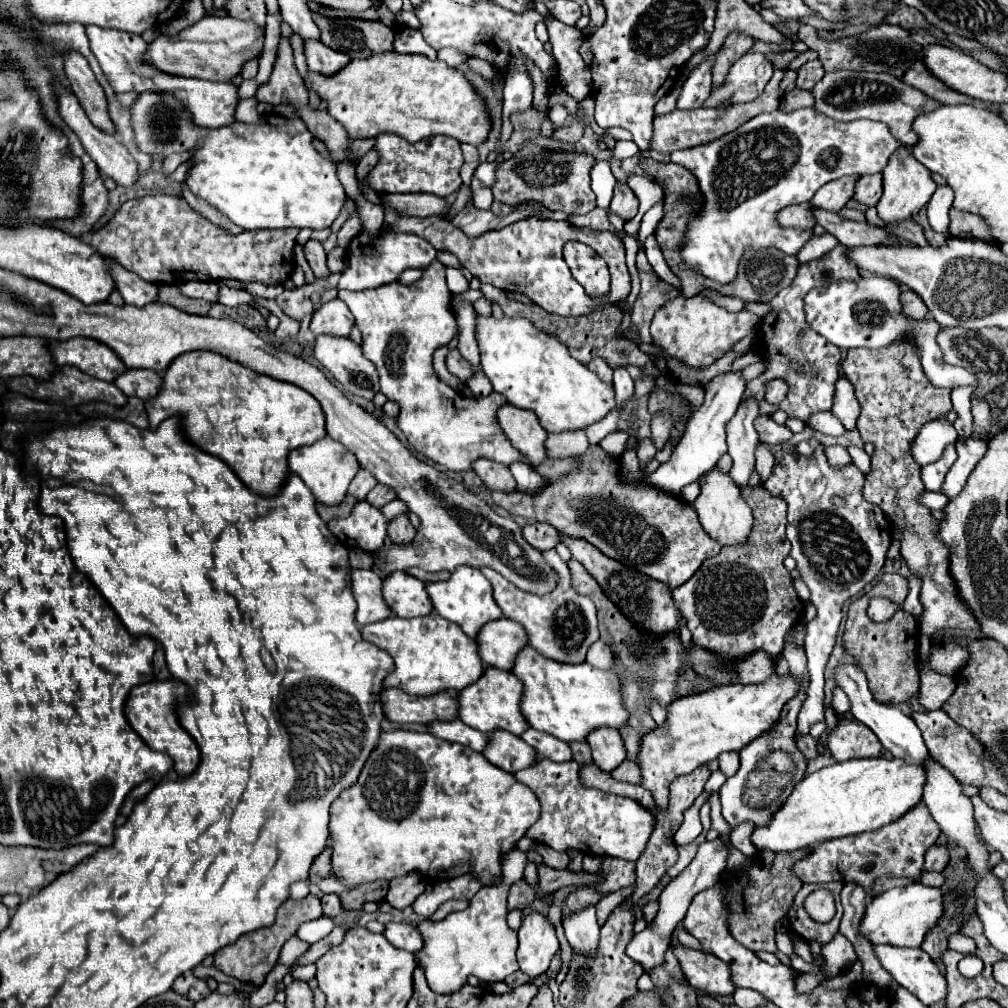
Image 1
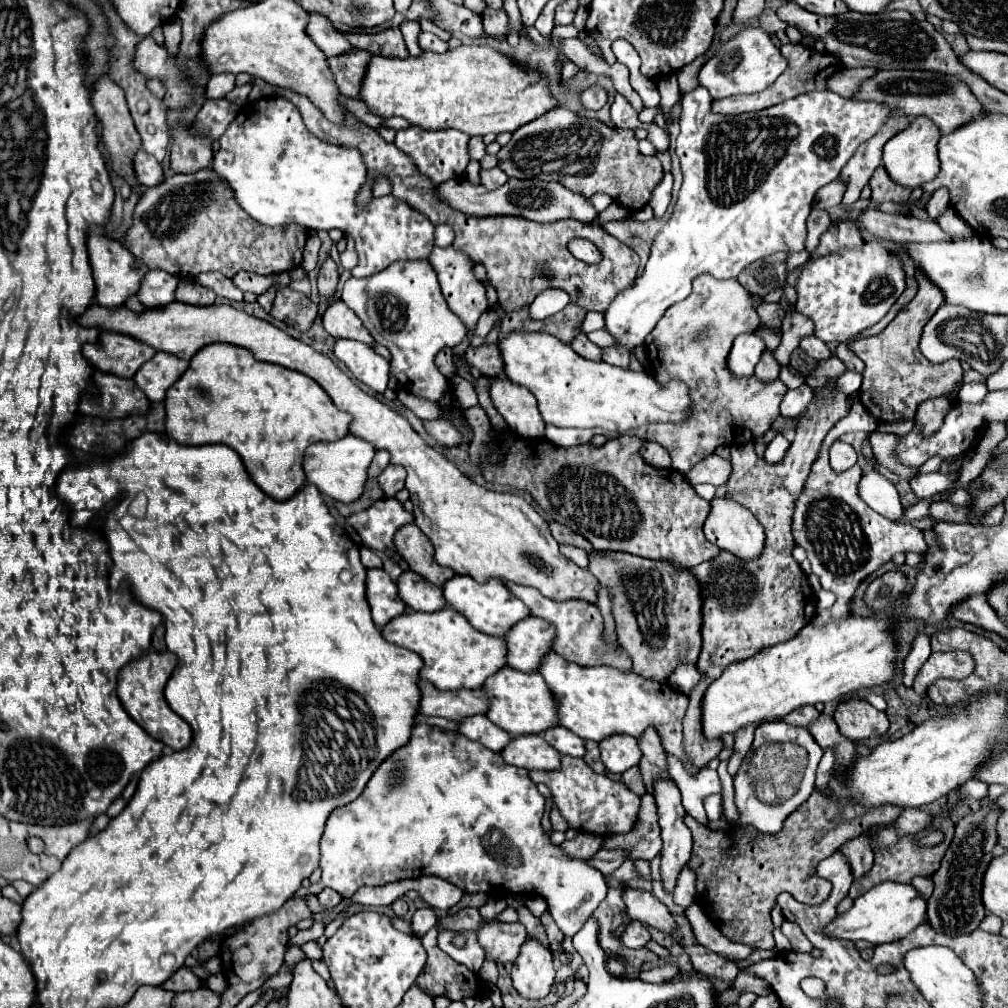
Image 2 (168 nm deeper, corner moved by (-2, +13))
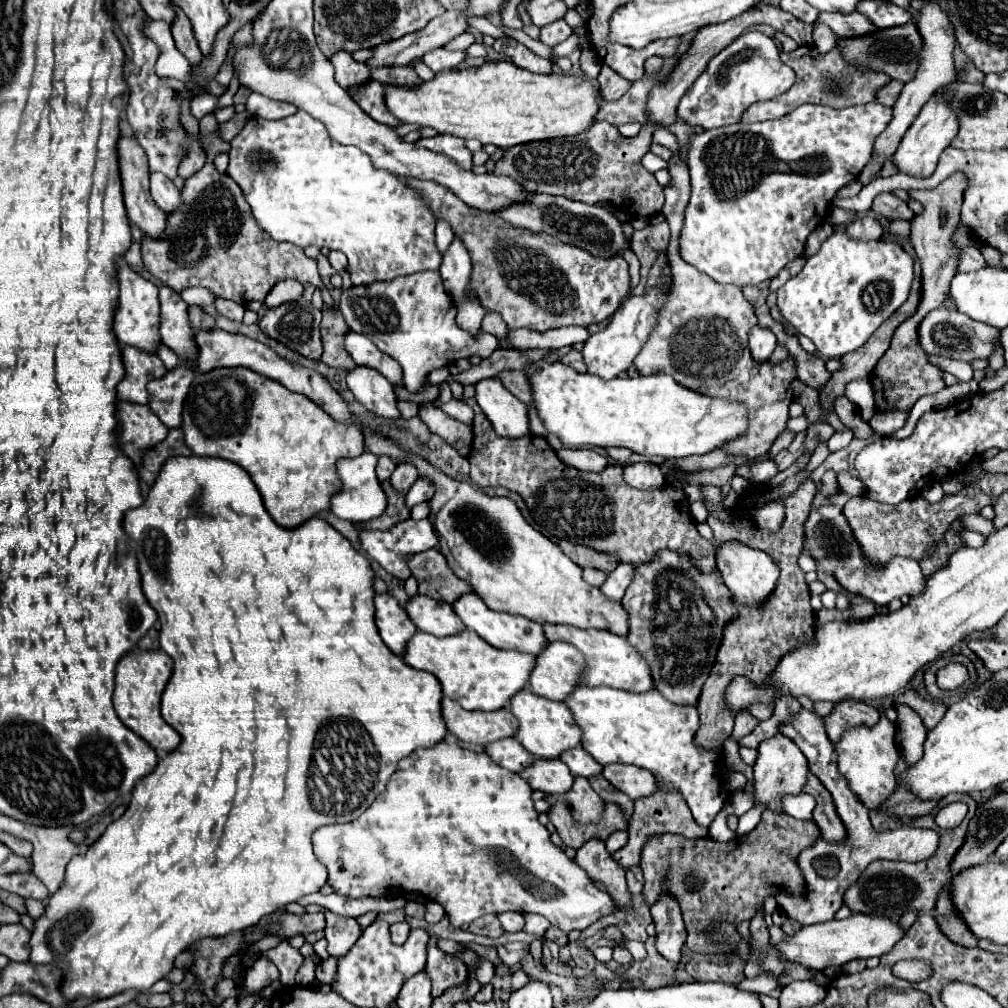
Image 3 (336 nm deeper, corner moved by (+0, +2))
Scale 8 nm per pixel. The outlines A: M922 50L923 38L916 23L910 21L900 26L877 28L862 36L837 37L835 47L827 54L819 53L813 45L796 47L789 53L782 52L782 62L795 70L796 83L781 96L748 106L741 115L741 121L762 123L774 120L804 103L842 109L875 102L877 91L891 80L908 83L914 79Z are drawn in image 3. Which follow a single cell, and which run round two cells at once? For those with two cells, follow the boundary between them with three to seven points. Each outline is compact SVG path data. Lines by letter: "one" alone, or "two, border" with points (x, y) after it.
A: two, border (835, 47), (839, 55), (856, 68), (865, 67), (873, 72), (883, 72), (891, 79)

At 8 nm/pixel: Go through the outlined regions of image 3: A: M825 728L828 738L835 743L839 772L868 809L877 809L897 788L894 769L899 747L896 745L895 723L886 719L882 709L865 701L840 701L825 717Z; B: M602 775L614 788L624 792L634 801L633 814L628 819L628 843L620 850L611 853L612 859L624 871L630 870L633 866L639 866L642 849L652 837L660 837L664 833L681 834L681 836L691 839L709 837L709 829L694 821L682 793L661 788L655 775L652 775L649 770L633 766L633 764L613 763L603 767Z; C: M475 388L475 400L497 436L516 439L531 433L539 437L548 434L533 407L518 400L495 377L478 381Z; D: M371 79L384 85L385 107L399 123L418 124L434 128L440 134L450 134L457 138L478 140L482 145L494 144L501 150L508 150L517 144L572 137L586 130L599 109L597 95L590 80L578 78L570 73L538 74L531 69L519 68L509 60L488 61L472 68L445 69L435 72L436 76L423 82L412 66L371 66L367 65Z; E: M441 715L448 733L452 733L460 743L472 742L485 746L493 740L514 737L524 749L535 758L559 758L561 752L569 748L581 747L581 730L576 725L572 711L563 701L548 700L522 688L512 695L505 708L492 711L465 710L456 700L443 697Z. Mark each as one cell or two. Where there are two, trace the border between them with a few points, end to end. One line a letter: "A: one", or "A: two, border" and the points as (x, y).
A: two, border (880, 709), (879, 720), (874, 725), (871, 727), (866, 725), (851, 727), (835, 743)
B: two, border (658, 784), (654, 791), (645, 796), (638, 797), (635, 801)
C: two, border (530, 406), (527, 409), (530, 433)
D: two, border (422, 82), (415, 85), (384, 85)
E: two, border (507, 707), (517, 722), (514, 736)

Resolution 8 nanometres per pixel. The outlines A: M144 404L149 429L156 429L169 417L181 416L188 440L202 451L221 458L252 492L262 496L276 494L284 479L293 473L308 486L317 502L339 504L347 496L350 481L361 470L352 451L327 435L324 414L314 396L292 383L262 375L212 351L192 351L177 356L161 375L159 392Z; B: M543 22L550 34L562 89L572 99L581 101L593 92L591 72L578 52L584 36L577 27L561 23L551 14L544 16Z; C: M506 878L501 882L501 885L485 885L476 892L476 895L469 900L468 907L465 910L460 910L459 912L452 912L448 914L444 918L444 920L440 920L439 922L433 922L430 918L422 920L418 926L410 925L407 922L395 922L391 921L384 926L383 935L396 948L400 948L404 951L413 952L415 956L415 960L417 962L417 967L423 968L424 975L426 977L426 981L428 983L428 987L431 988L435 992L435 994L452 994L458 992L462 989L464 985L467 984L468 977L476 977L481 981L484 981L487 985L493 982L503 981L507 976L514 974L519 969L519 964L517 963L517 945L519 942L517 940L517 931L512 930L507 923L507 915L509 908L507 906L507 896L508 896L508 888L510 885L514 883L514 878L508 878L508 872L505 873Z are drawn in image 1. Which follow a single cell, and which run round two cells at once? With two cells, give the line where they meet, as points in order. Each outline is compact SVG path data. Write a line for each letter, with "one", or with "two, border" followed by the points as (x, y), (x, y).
A: two, border (327, 435), (307, 445), (295, 447), (287, 455), (286, 459), (290, 472)
B: one
C: two, border (417, 926), (422, 946), (413, 952)

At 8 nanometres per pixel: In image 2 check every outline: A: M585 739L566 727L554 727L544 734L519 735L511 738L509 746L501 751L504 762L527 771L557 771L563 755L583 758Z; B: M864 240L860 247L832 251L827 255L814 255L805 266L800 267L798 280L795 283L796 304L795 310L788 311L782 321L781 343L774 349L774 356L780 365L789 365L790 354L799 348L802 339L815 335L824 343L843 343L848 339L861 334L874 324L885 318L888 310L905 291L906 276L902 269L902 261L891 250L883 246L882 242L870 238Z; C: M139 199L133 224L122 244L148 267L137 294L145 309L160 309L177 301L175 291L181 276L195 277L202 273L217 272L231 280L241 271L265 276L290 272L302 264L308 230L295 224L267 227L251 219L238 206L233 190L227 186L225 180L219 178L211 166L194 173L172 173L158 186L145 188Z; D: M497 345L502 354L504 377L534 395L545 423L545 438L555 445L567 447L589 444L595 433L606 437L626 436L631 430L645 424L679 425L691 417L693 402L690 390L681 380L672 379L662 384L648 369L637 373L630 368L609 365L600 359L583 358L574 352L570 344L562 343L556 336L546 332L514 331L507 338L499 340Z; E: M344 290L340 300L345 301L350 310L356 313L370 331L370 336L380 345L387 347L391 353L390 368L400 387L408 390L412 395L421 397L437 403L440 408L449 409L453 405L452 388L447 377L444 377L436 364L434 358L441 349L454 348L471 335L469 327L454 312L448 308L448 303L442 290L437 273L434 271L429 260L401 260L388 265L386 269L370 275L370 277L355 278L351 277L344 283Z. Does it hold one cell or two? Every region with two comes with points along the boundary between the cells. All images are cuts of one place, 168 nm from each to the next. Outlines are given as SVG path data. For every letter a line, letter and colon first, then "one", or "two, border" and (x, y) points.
A: two, border (542, 734), (551, 745), (562, 755)
B: two, border (794, 311), (805, 315), (813, 323), (813, 334)
C: two, border (148, 270), (160, 268), (180, 276)
D: two, border (545, 424), (589, 428), (594, 433)
E: one

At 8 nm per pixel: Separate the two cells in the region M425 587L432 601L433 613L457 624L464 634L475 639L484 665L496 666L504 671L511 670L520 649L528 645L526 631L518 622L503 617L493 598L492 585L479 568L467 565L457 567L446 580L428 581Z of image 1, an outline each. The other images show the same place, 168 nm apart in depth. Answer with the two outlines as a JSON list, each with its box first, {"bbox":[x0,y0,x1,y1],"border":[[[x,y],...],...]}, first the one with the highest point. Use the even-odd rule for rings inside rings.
[{"bbox":[426,565,503,639],"border":[[[463,565],[457,567],[446,580],[428,581],[426,592],[432,601],[433,613],[457,624],[464,634],[475,639],[476,634],[484,624],[491,623],[503,617],[503,613],[493,598],[493,588],[490,581],[480,572],[479,568]]]},{"bbox":[475,617,528,671],"border":[[[504,617],[484,624],[475,641],[484,665],[496,666],[504,671],[511,670],[520,649],[528,645],[524,627]]]}]

